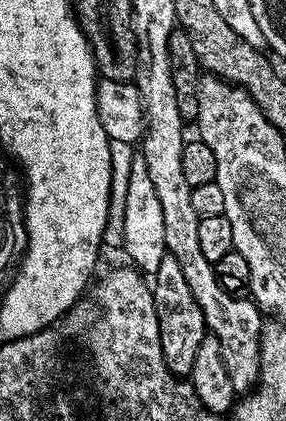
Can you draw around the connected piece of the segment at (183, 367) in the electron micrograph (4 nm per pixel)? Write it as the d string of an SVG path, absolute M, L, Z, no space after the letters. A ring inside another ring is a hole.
M169 255L160 263L160 269L153 273L152 288L164 363L175 377L189 378L192 363L196 363L196 351L208 335L206 320L200 311L200 303L196 303L192 295L192 287L188 287L184 279L184 271L180 271L180 263L176 263L176 259Z

